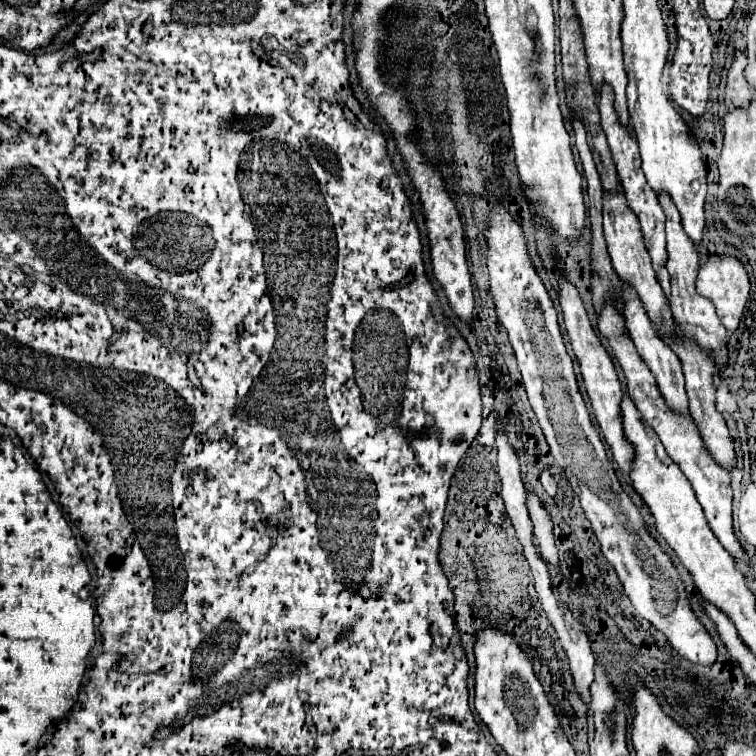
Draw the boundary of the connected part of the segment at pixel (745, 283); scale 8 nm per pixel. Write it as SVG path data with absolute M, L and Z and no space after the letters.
M724 256L724 258L710 260L704 266L700 266L700 272L696 278L696 290L698 290L698 294L702 294L714 302L716 314L728 330L738 328L738 322L742 318L742 312L746 308L748 294L750 294L750 278L748 278L744 264L736 256Z

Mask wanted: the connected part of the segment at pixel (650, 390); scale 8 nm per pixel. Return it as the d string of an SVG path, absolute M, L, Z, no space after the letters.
M612 300L606 302L606 308L600 314L598 320L598 330L602 332L602 336L608 338L612 352L620 364L620 368L624 370L626 382L628 382L628 396L632 398L632 402L636 404L636 408L640 410L640 414L644 416L644 420L654 428L654 432L660 436L668 456L680 466L680 470L686 474L686 478L690 480L696 498L706 514L706 520L712 528L712 532L716 534L716 538L720 540L720 544L746 568L750 568L750 556L744 550L744 546L738 542L734 530L732 530L732 488L730 488L730 474L726 470L722 470L706 452L704 442L692 422L690 416L678 416L674 412L670 412L670 408L666 406L662 394L658 394L658 386L654 382L654 376L650 374L650 370L646 370L646 364L642 362L642 358L638 356L638 352L634 350L634 344L630 342L628 334L626 334L626 324L624 318L618 316L618 312L612 306Z

